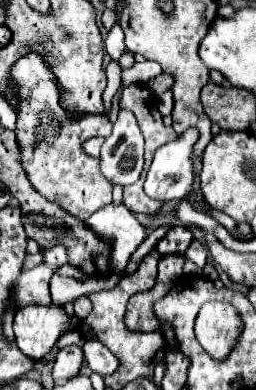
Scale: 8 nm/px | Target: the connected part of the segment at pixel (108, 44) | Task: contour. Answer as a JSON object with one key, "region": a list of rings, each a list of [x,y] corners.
{"region":[[[118,22],[114,24],[114,28],[111,28],[105,41],[105,49],[111,59],[119,59],[120,56],[125,52],[126,49],[124,43],[124,32]]]}

